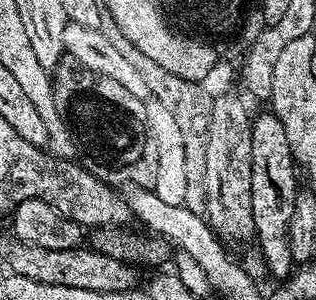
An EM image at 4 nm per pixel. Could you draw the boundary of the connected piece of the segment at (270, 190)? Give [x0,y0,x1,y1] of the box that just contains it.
[251,112,300,280]

